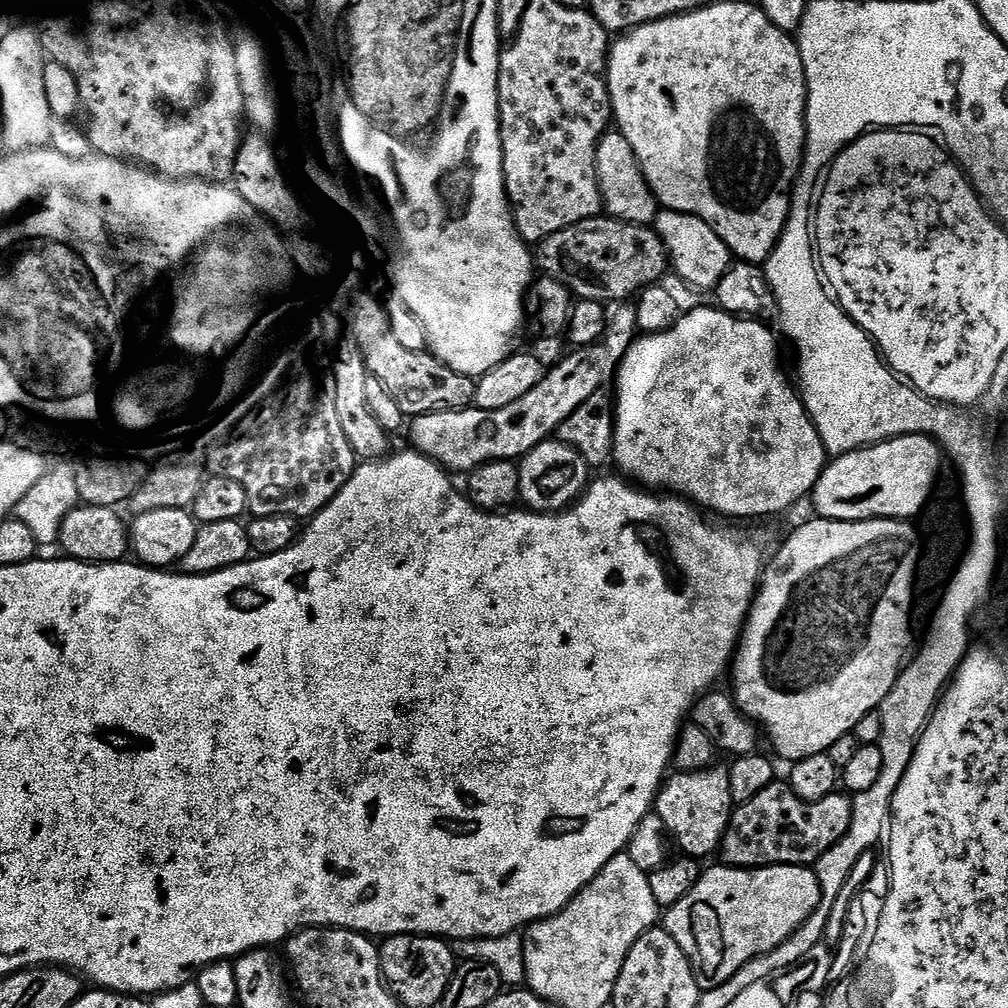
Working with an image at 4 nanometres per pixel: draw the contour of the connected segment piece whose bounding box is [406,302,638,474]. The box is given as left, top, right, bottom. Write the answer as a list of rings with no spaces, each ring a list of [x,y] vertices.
[[[612,302],[607,305],[608,328],[604,332],[604,337],[596,341],[589,348],[577,348],[569,351],[569,356],[565,360],[560,360],[556,365],[549,367],[545,371],[542,382],[530,390],[530,394],[522,394],[518,402],[510,402],[510,406],[502,406],[502,410],[482,410],[475,406],[463,408],[461,412],[431,412],[425,416],[417,416],[407,425],[406,433],[412,439],[411,447],[422,455],[435,460],[441,468],[449,473],[467,474],[473,472],[478,466],[486,462],[495,460],[515,460],[519,461],[534,446],[541,444],[543,440],[549,439],[590,394],[601,391],[604,384],[613,379],[616,370],[620,366],[620,359],[626,354],[626,350],[632,347],[632,341],[637,339],[638,329],[636,326],[636,310],[628,302]]]

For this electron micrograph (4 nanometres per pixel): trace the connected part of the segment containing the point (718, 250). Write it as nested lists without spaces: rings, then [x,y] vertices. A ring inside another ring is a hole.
[[[661,210],[656,215],[654,227],[668,250],[668,259],[673,273],[676,271],[690,287],[701,288],[704,292],[711,293],[719,288],[734,263],[734,257],[726,242],[718,238],[716,231],[706,221],[690,214]]]

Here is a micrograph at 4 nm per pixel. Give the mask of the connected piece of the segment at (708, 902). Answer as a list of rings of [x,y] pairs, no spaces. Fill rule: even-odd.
[[[770,864],[767,868],[719,867],[705,867],[694,890],[662,916],[662,927],[672,935],[674,942],[678,942],[678,946],[682,946],[682,950],[686,950],[698,986],[704,992],[730,982],[730,978],[752,960],[785,944],[820,905],[820,883],[811,867],[803,864]]]

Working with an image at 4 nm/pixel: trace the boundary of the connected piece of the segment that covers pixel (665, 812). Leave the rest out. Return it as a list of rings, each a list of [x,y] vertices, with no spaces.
[[[713,766],[703,768],[700,772],[676,772],[669,775],[664,781],[664,786],[656,796],[654,805],[655,815],[662,818],[664,831],[681,849],[685,856],[693,858],[705,858],[713,852],[719,853],[721,844],[724,843],[724,835],[728,829],[729,822],[732,821],[734,805],[730,794],[730,774],[727,767]]]

